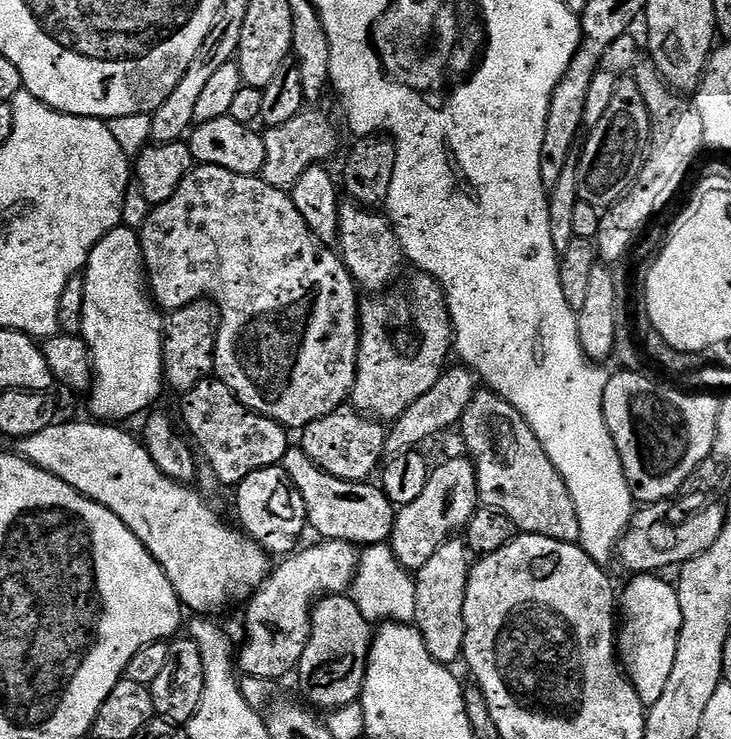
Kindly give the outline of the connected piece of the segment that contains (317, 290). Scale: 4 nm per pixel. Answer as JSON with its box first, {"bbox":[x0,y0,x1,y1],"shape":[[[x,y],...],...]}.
{"bbox":[138,164,360,430],"shape":[[[196,164],[188,171],[186,178],[182,178],[174,198],[166,198],[166,202],[155,205],[149,212],[152,213],[145,218],[144,225],[138,228],[138,235],[140,253],[144,256],[146,284],[150,289],[151,299],[155,307],[161,310],[181,308],[187,304],[204,301],[214,305],[218,313],[214,372],[247,408],[278,422],[286,429],[302,430],[310,422],[341,407],[351,397],[352,387],[356,381],[358,342],[360,341],[360,304],[358,299],[356,300],[358,285],[339,255],[329,245],[314,238],[306,222],[302,222],[302,214],[298,214],[298,206],[294,206],[289,193],[270,186],[259,175],[234,174],[234,170],[226,170],[217,164]]]}

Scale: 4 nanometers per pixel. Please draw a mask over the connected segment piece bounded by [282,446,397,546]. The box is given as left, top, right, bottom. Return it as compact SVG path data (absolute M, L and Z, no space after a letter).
M298 446L289 447L283 458L282 467L288 471L294 486L298 486L298 494L306 502L308 524L317 532L317 537L326 540L344 540L347 544L367 546L385 543L391 537L392 523L396 520L397 509L386 498L383 487L372 485L372 482L362 480L343 480L326 474L307 454Z

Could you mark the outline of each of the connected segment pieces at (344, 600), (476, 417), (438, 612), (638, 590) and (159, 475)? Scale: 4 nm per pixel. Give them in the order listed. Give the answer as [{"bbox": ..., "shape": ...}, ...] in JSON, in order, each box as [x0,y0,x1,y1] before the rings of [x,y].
[{"bbox":[298,595,373,710],"shape":[[[321,595],[312,610],[310,638],[306,642],[306,650],[302,654],[298,669],[300,688],[304,691],[305,696],[303,699],[309,705],[315,706],[317,709],[326,708],[325,710],[335,710],[347,704],[357,703],[360,698],[360,691],[364,685],[364,675],[368,665],[368,650],[372,646],[373,635],[373,625],[362,614],[362,610],[358,610],[358,606],[353,602],[351,595]]]},{"bbox":[459,390,580,544],"shape":[[[491,390],[477,391],[462,414],[459,432],[464,439],[463,451],[476,468],[478,494],[483,507],[503,510],[521,533],[554,538],[567,544],[579,541],[580,527],[574,498],[570,498],[566,482],[558,470],[554,470],[554,462],[550,462],[546,450],[542,450],[542,442],[538,442],[534,430],[530,430],[522,414],[514,410],[510,402],[501,400]]]},{"bbox":[414,538,470,665],"shape":[[[449,538],[438,546],[438,550],[434,550],[434,554],[430,554],[426,566],[422,566],[414,574],[416,582],[414,627],[422,634],[422,642],[426,642],[426,650],[430,650],[430,654],[439,664],[455,665],[455,660],[459,661],[464,655],[466,634],[464,602],[469,571],[470,553],[465,541],[460,538]]]},{"bbox":[618,574,682,706],"shape":[[[636,574],[631,577],[632,580],[625,586],[624,592],[622,588],[622,595],[618,600],[618,659],[623,667],[624,674],[628,681],[634,686],[634,690],[638,694],[638,698],[644,705],[650,706],[654,702],[658,702],[658,698],[662,698],[662,694],[666,691],[666,685],[670,679],[672,667],[674,667],[674,654],[678,654],[678,638],[682,630],[682,606],[678,606],[678,594],[675,587],[671,583],[667,584],[664,581],[665,577],[660,574]]]},{"bbox":[19,422,269,612],"shape":[[[57,422],[46,430],[38,430],[38,434],[30,434],[19,441],[19,455],[116,515],[160,563],[160,569],[166,574],[170,586],[174,586],[176,597],[187,611],[189,608],[192,612],[220,612],[231,600],[247,601],[268,577],[269,553],[243,531],[232,529],[226,521],[220,520],[219,514],[195,492],[195,487],[174,481],[164,474],[137,437],[135,440],[130,433],[120,429],[123,427],[108,422],[91,423]]]}]

